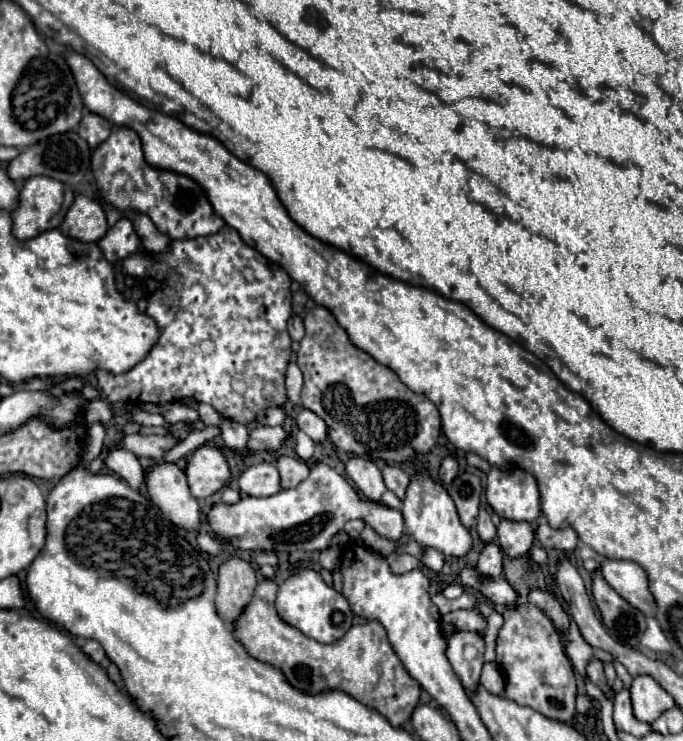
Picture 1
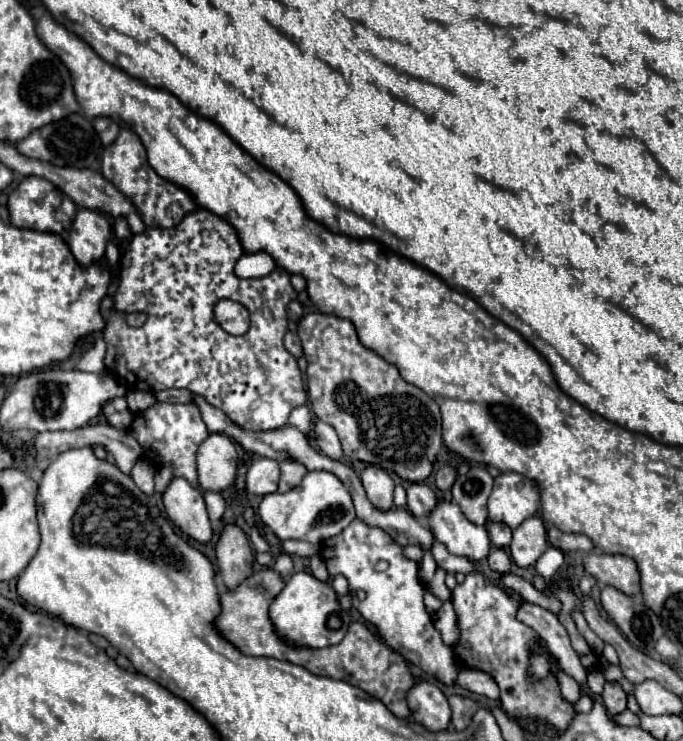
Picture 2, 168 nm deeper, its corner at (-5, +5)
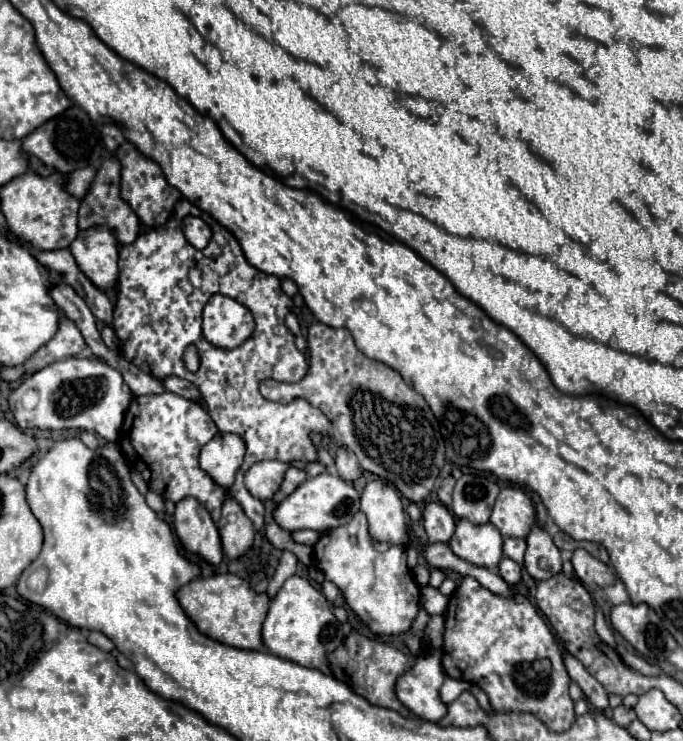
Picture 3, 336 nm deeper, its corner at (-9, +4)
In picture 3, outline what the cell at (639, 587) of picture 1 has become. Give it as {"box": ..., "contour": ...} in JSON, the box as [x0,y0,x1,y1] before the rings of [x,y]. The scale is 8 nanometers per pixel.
{"box":[572,549,616,587],"contour":[[[584,549],[574,551],[572,565],[574,565],[576,577],[582,583],[592,583],[594,581],[598,587],[610,587],[610,585],[616,583],[616,575],[612,573],[612,569],[606,563],[602,563],[600,559],[586,553]]]}

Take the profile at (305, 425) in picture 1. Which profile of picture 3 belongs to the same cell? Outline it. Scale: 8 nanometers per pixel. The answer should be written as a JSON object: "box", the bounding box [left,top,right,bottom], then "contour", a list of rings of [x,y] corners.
{"box":[334,447,362,481],"contour":[[[338,447],[336,449],[336,455],[334,455],[334,463],[336,463],[336,469],[338,469],[338,475],[344,479],[344,481],[354,481],[360,477],[362,469],[356,461],[356,455],[348,449],[348,447]]]}

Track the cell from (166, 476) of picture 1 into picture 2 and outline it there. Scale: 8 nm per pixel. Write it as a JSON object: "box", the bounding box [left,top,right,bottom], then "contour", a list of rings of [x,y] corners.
{"box":[164,478,212,544],"contour":[[[172,478],[164,492],[164,508],[170,520],[190,538],[208,544],[212,540],[212,528],[200,490],[190,486],[184,478]]]}

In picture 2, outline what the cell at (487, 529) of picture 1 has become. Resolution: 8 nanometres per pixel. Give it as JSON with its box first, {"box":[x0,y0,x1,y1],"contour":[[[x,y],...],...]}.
{"box":[488,522,512,548],"contour":[[[488,522],[488,532],[492,538],[492,544],[498,548],[508,548],[510,540],[512,540],[512,530],[506,524],[496,524],[496,522]]]}

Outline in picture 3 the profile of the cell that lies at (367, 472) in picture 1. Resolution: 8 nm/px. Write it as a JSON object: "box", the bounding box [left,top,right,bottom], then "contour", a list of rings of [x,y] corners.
{"box":[360,479,408,549],"contour":[[[382,479],[368,481],[362,493],[360,509],[368,517],[370,535],[376,539],[378,549],[408,543],[406,513],[400,501],[400,493],[394,485]]]}

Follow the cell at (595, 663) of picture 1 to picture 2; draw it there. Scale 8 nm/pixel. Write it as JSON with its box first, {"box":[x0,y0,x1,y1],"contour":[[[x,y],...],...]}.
{"box":[602,684,626,716],"contour":[[[606,684],[604,692],[602,692],[602,700],[604,700],[604,706],[610,712],[610,716],[616,716],[626,710],[626,694],[620,688],[620,684]]]}

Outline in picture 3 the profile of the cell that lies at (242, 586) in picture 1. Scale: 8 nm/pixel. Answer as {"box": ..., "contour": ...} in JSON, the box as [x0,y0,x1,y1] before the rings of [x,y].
{"box":[218,497,254,559],"contour":[[[228,497],[226,505],[222,507],[218,531],[228,559],[238,559],[252,547],[254,529],[250,525],[250,519],[242,513],[242,507],[232,497]]]}

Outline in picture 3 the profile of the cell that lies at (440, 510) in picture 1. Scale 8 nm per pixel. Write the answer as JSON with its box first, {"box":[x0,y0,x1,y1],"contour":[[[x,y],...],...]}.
{"box":[448,519,502,569],"contour":[[[458,519],[456,531],[448,545],[454,555],[478,567],[494,569],[502,559],[502,535],[492,523],[474,525],[466,519]]]}

